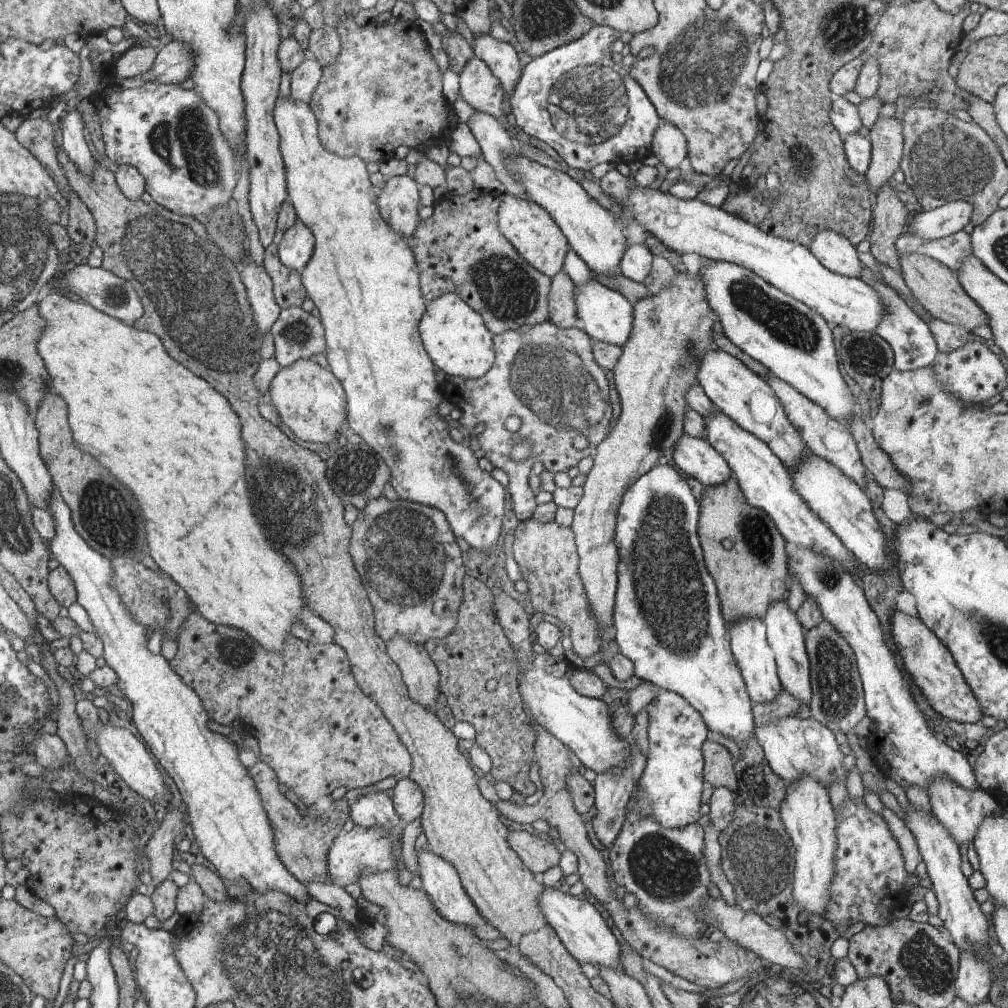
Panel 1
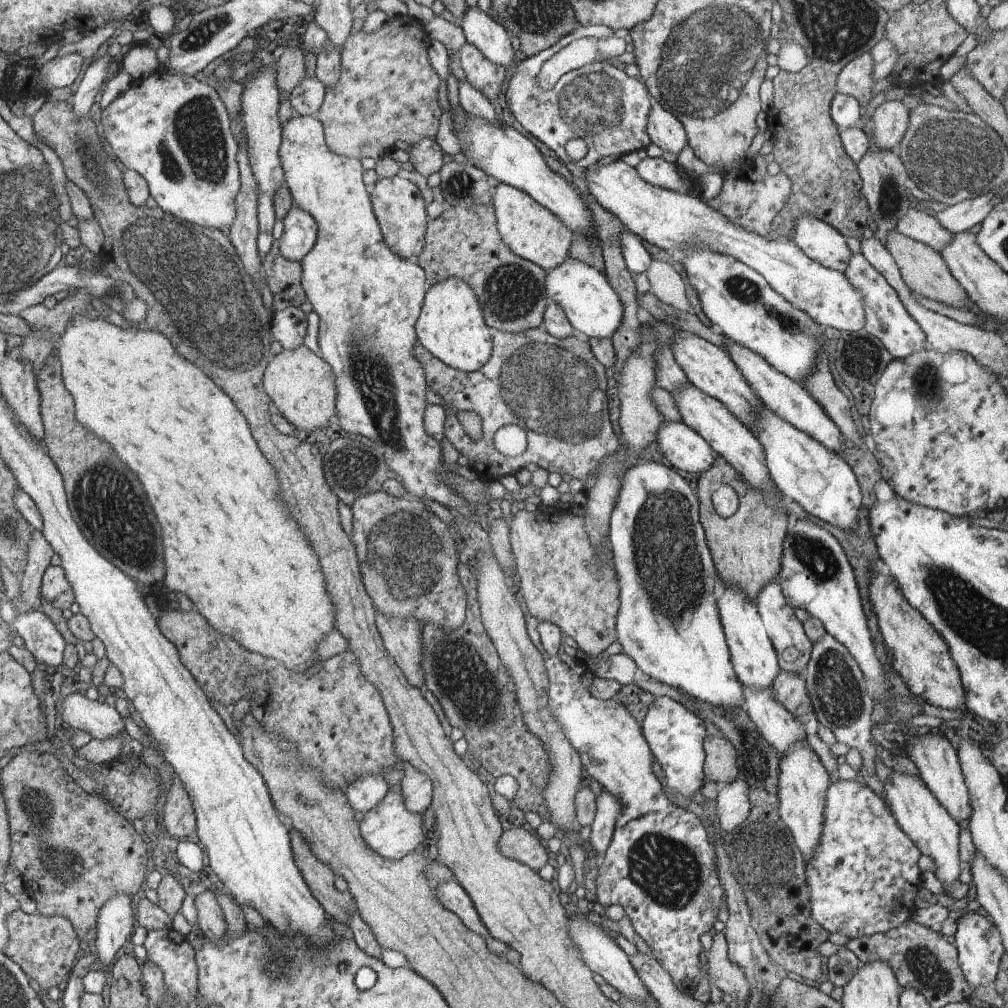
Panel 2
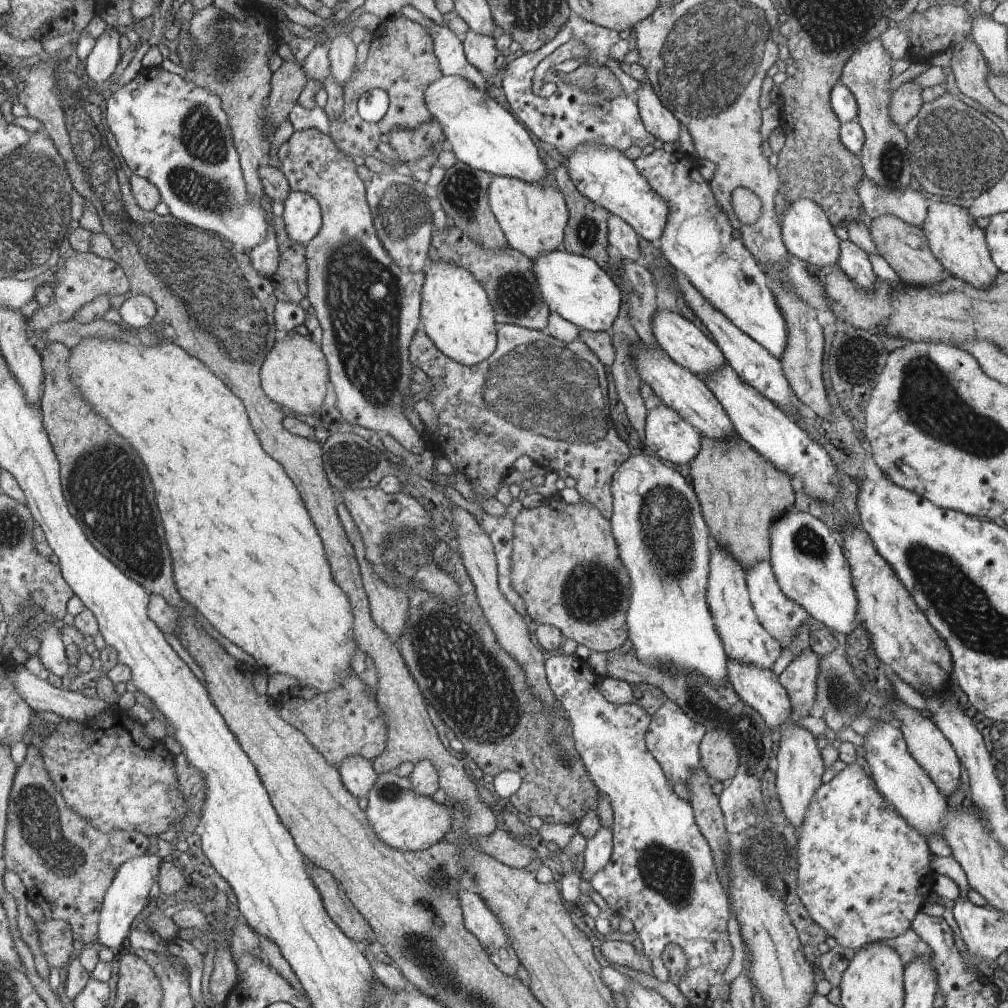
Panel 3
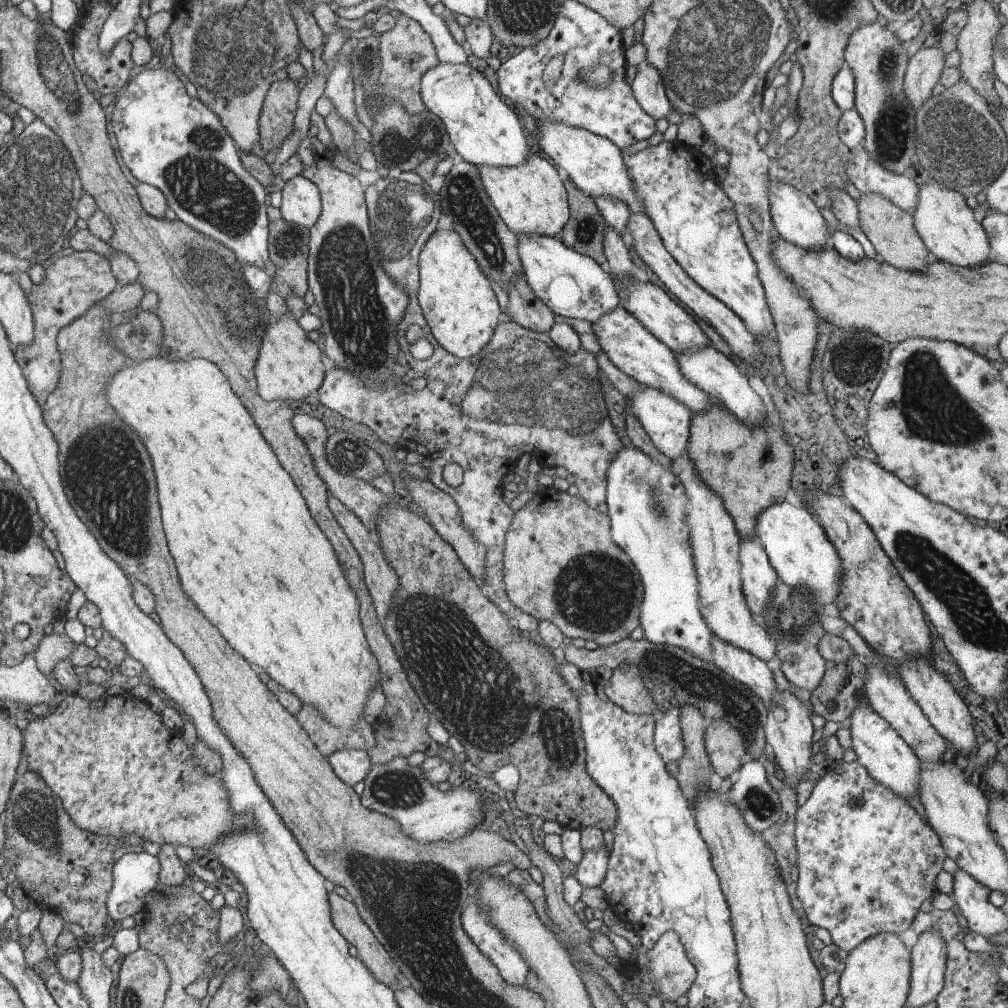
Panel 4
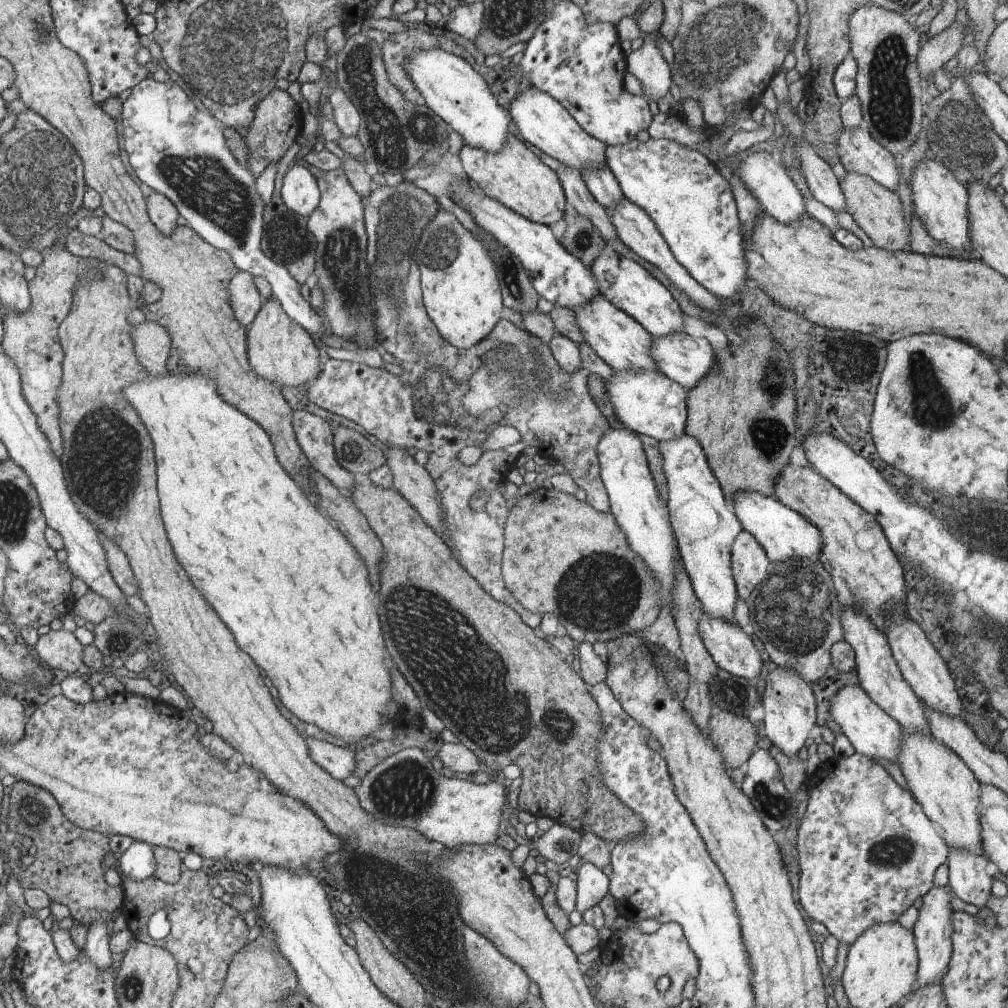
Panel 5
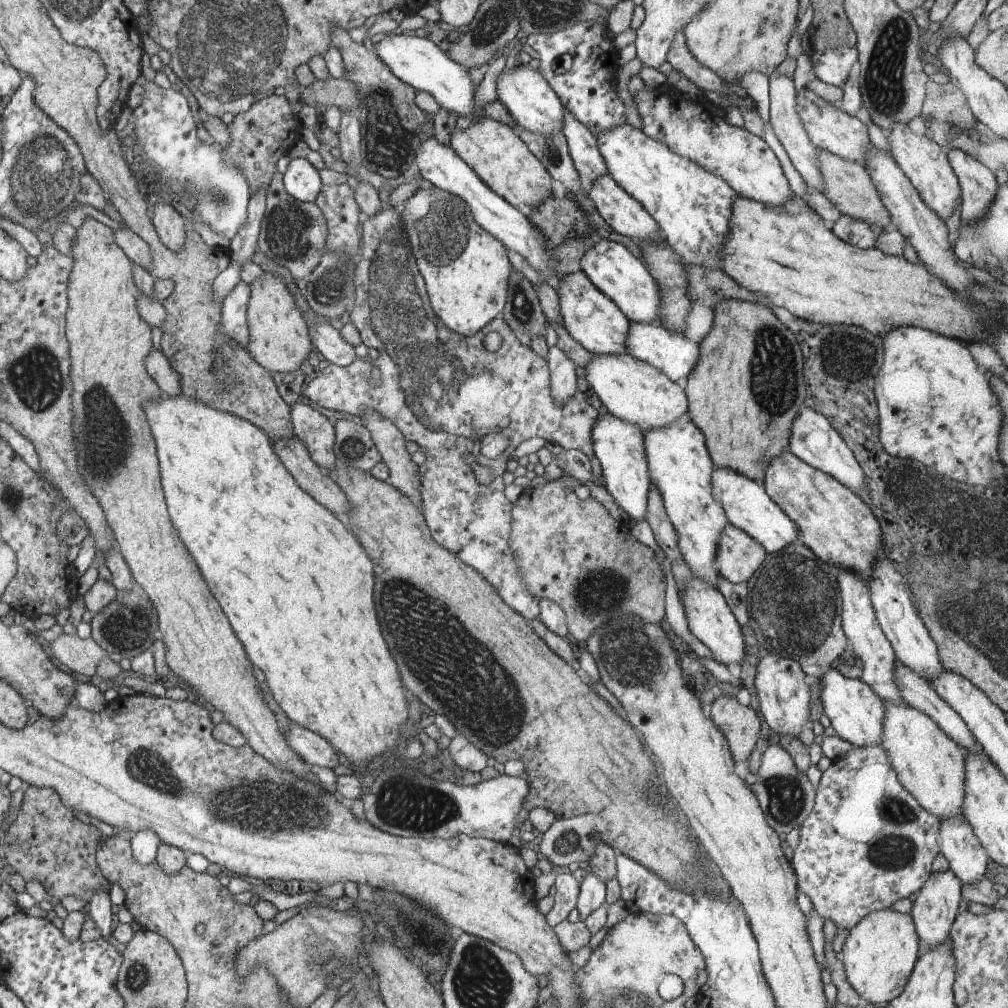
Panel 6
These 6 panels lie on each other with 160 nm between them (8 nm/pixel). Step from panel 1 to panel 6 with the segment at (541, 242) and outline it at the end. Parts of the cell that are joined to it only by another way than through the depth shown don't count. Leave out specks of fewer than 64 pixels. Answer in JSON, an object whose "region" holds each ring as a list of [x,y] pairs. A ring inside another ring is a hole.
{"region":[[[486,117],[473,122],[466,129],[454,129],[450,136],[450,144],[454,152],[500,198],[507,199],[513,207],[542,205],[546,198],[552,196],[552,177],[542,163],[532,154],[511,126]]]}

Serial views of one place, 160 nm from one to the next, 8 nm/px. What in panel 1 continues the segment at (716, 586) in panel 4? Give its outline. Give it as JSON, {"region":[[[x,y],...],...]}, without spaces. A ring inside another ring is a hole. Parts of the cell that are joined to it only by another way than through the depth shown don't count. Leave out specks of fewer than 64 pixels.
{"region":[[[743,617],[739,621],[728,624],[727,633],[732,655],[740,668],[751,702],[756,705],[776,700],[778,694],[782,692],[782,686],[777,674],[775,656],[767,640],[766,624],[756,617]]]}

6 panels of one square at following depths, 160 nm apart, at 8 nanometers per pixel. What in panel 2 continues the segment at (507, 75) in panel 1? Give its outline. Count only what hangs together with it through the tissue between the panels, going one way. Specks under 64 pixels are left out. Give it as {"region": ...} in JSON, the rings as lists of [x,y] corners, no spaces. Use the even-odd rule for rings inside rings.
{"region":[[[468,8],[461,24],[465,40],[480,50],[480,54],[492,64],[507,68],[513,61],[515,51],[504,26],[494,22],[480,8]]]}

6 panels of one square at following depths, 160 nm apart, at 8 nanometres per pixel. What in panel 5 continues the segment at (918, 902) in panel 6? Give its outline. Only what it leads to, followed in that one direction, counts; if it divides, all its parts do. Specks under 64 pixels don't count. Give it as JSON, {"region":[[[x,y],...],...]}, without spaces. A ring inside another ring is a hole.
{"region":[[[933,886],[928,894],[922,897],[922,908],[918,914],[918,922],[914,926],[913,934],[919,958],[916,988],[924,988],[928,984],[941,982],[948,970],[949,962],[953,952],[952,944],[952,896],[948,894],[945,886]]]}

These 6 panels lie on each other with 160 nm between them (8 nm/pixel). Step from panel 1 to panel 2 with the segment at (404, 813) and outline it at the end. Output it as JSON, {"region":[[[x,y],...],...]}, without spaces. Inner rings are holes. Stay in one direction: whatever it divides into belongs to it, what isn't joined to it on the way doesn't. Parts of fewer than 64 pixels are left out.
{"region":[[[416,768],[406,770],[399,788],[408,811],[423,814],[431,806],[433,786],[424,772],[420,772]]]}

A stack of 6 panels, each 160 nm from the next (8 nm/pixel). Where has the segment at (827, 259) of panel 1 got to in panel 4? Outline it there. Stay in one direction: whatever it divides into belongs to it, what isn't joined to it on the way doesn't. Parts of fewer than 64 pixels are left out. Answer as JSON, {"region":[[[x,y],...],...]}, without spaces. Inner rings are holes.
{"region":[[[769,178],[767,180],[767,193],[771,219],[778,236],[806,250],[821,249],[830,245],[830,234],[827,231],[825,219],[808,195],[796,190],[796,187],[792,187],[788,183],[778,182]]]}

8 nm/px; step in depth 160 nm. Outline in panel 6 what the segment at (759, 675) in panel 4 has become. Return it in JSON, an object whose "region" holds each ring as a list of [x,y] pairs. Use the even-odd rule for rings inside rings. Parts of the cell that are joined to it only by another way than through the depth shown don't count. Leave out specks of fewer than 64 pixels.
{"region":[[[694,576],[691,581],[687,582],[685,589],[679,594],[679,598],[683,604],[687,628],[704,646],[710,648],[717,662],[724,665],[741,665],[745,655],[744,636],[741,626],[718,588],[702,581],[700,577]]]}

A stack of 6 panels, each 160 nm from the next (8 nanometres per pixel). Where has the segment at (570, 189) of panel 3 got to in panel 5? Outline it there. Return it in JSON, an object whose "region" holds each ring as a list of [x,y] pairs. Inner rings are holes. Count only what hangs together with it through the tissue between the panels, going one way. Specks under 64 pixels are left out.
{"region":[[[568,212],[566,225],[566,232],[559,242],[586,266],[591,266],[592,262],[608,249],[600,232],[586,216]]]}

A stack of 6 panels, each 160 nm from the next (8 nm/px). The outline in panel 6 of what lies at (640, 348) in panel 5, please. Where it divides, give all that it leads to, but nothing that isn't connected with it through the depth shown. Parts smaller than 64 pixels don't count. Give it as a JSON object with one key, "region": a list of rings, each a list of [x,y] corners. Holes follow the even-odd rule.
{"region":[[[581,268],[578,271],[566,272],[556,289],[563,326],[570,337],[594,355],[628,353],[625,338],[630,321],[620,307],[612,302],[612,299],[609,299],[592,284]]]}

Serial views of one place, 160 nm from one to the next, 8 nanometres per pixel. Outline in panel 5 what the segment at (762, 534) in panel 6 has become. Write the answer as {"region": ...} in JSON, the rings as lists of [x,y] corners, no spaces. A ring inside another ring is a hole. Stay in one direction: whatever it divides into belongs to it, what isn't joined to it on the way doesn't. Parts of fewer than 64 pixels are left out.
{"region":[[[756,492],[734,494],[731,506],[738,521],[742,524],[742,529],[756,538],[772,563],[812,560],[812,556],[816,555],[819,558],[822,538],[818,528],[809,522],[808,518],[804,518],[798,512],[784,506],[775,497]]]}

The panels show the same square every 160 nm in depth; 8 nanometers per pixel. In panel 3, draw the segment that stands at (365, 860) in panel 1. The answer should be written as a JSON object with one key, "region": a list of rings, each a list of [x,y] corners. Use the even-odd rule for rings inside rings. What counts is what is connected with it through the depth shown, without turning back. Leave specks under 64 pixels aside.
{"region":[[[395,771],[377,774],[373,788],[368,792],[367,818],[380,842],[394,850],[416,852],[427,850],[444,840],[450,830],[452,819],[457,817],[455,807],[446,807],[434,802],[430,796],[416,794],[409,778],[400,778]]]}

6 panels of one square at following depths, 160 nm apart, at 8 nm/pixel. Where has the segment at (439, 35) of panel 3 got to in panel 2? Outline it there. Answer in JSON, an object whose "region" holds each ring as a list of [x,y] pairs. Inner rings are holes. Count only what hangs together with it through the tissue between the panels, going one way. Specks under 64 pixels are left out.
{"region":[[[467,80],[459,83],[460,105],[465,113],[470,114],[472,118],[476,116],[476,118],[488,120],[492,124],[498,124],[501,121],[499,111],[496,111],[496,105],[491,103],[480,90],[476,90]]]}

